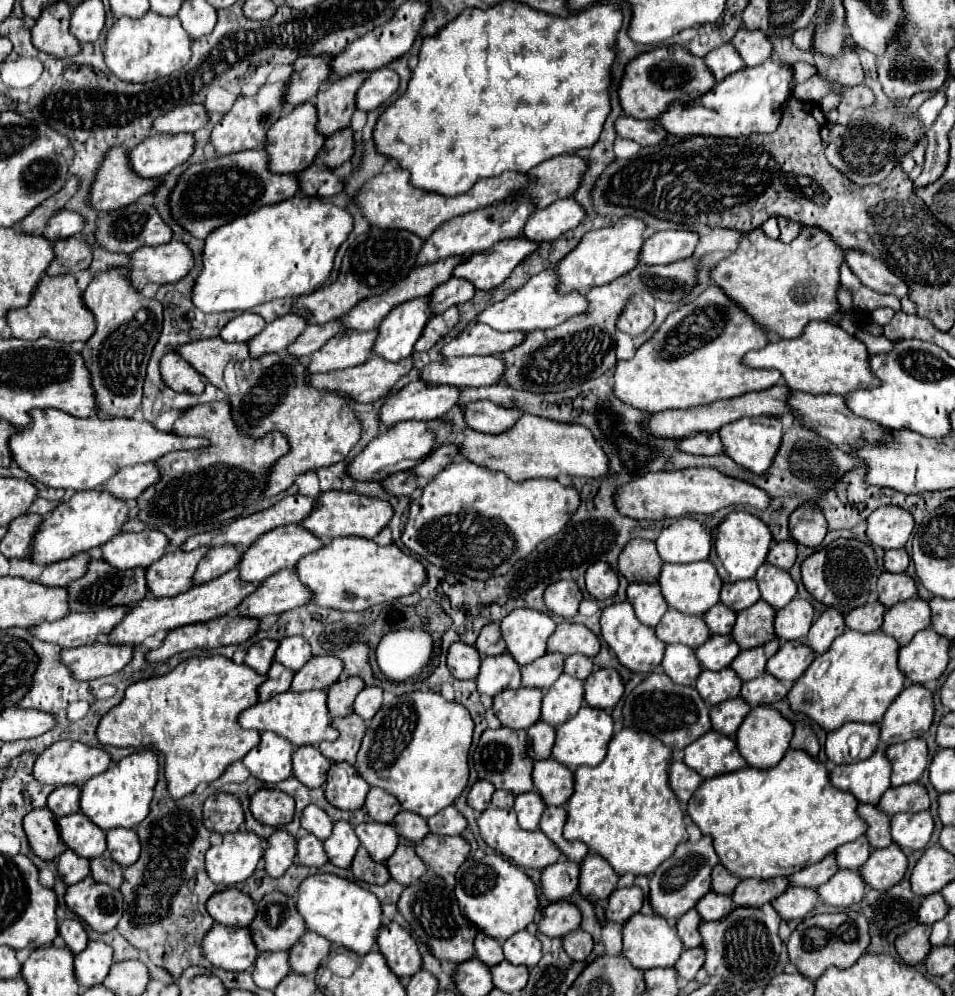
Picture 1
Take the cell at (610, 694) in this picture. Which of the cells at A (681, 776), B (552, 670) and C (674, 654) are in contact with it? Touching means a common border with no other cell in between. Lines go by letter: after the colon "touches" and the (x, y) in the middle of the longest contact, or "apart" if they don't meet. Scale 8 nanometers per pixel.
A: apart
B: apart
C: apart

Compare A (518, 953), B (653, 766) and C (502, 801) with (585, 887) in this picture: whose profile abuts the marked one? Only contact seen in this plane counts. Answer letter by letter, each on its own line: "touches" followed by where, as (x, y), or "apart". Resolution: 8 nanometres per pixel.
A: apart
B: touches (606, 862)
C: apart

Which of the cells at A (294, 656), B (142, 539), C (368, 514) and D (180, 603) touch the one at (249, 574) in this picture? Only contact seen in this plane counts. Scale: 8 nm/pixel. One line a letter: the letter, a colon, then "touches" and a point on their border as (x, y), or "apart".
A: apart
B: apart
C: touches (310, 532)
D: touches (242, 580)

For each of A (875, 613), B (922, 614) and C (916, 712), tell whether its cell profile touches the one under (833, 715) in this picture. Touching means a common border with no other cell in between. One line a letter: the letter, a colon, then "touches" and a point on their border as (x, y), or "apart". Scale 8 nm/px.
A: touches (863, 632)
B: touches (891, 635)
C: touches (892, 702)

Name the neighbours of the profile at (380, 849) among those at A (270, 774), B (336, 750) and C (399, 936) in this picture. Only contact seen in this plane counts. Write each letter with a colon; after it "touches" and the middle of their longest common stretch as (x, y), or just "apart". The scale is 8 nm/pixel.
A: apart
B: apart
C: apart

